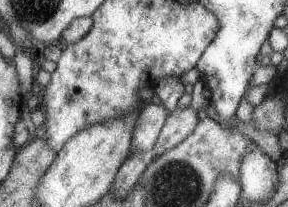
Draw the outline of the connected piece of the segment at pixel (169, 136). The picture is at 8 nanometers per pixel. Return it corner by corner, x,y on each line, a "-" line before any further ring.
191,106
172,111
152,147
150,160
180,144
194,130
198,121
197,112

